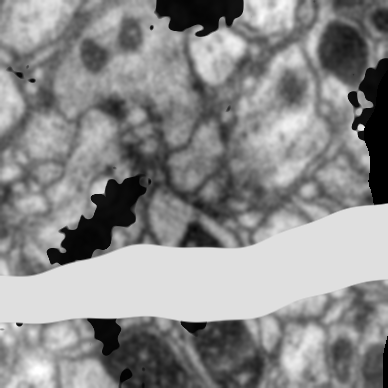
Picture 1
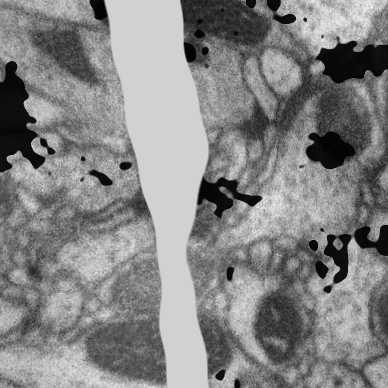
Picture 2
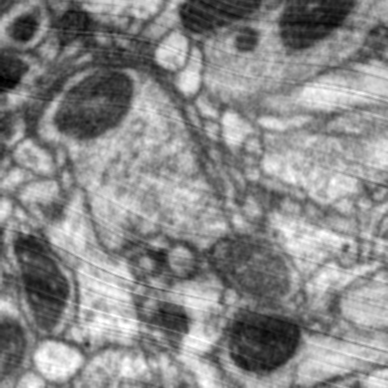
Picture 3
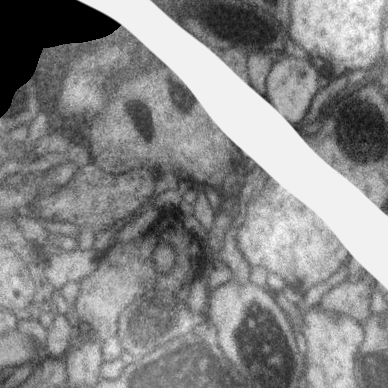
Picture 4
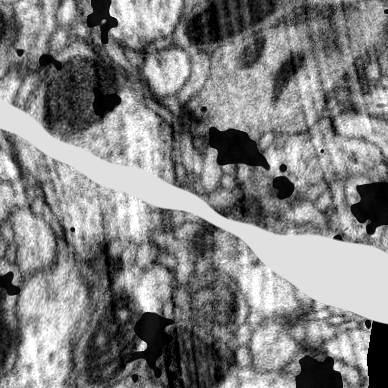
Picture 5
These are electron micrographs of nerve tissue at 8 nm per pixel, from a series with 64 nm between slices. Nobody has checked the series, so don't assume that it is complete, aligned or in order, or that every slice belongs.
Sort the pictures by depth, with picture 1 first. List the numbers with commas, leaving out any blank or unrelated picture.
1, 4, 5, 2, 3

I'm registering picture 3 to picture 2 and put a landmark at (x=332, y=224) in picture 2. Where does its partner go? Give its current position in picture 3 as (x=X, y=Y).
(x=96, y=206)

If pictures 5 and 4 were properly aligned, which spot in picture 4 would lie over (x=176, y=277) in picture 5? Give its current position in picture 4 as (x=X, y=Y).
(x=206, y=297)

